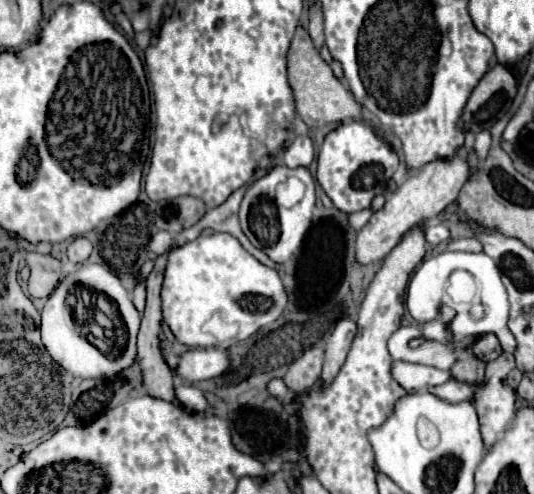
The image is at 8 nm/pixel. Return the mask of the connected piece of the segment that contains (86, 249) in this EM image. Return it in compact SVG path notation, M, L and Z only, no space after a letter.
M80 236L80 238L76 238L70 246L68 246L68 258L72 260L72 262L86 262L88 260L88 256L90 256L90 252L92 252L92 244L90 244L90 240L88 238L84 238L84 236Z

